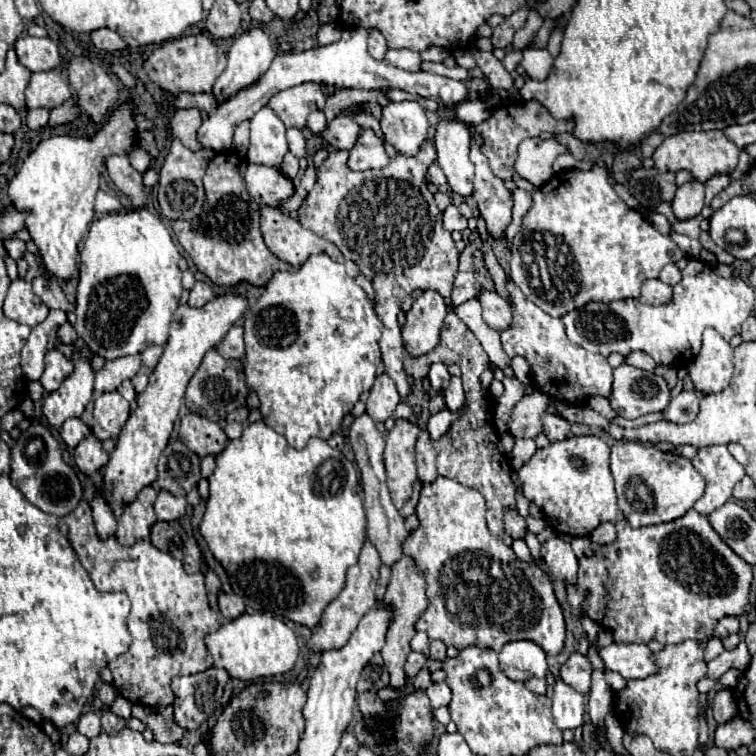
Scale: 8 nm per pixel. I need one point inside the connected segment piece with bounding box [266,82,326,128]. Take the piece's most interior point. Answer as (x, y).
(293, 105)

